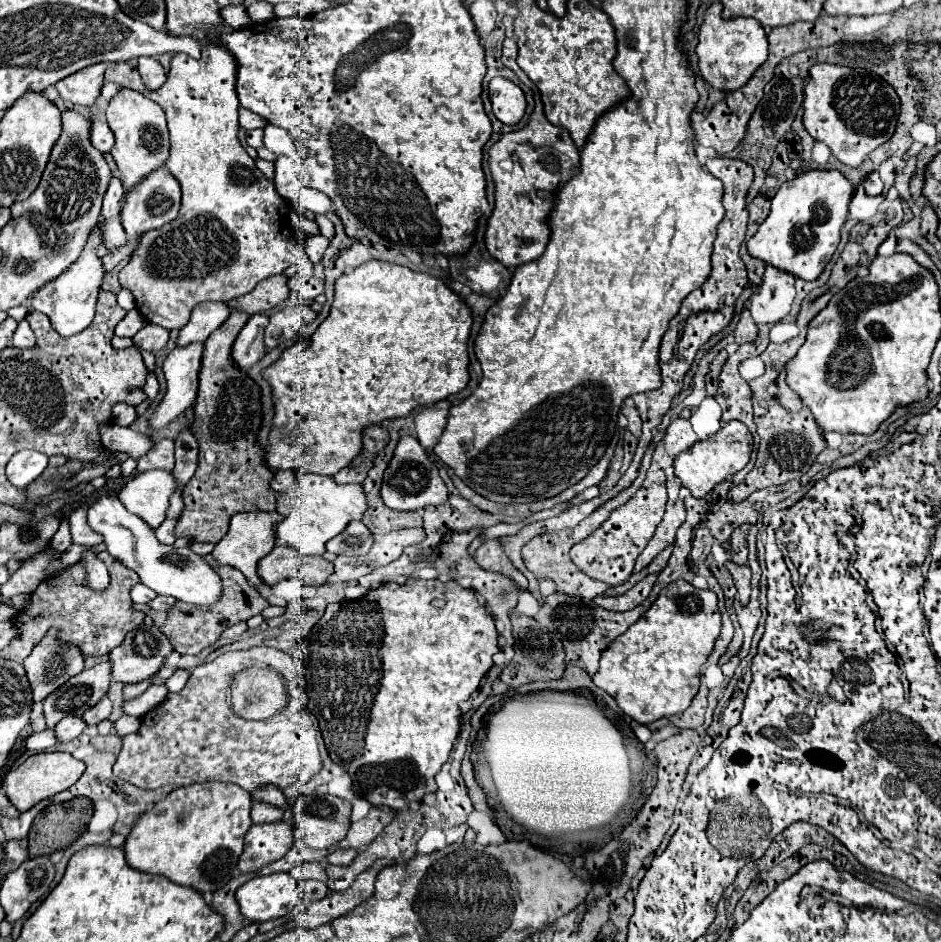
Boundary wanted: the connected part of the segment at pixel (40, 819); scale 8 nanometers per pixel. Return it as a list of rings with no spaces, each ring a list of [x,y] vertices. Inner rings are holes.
[[[75,797],[65,803],[53,803],[41,811],[31,827],[29,855],[51,855],[53,851],[69,847],[79,835],[87,831],[93,817],[93,803],[87,797]]]

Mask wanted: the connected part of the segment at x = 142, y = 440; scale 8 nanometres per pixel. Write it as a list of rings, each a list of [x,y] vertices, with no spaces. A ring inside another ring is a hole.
[[[113,423],[99,425],[99,435],[103,445],[107,445],[109,449],[121,449],[129,453],[129,457],[133,459],[139,459],[141,455],[145,455],[153,445],[153,441],[147,435],[135,433],[127,427],[119,427]]]

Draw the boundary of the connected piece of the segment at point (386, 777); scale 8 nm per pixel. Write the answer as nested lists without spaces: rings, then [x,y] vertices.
[[[409,579],[405,585],[397,583],[385,583],[379,589],[373,589],[363,601],[345,601],[329,605],[325,615],[319,619],[319,623],[311,629],[311,633],[305,639],[305,657],[303,657],[303,669],[307,677],[307,693],[309,693],[309,711],[317,717],[319,729],[323,733],[325,747],[329,751],[329,757],[343,765],[343,769],[351,775],[353,781],[353,793],[357,797],[367,799],[373,807],[383,809],[395,809],[395,811],[407,811],[409,803],[423,801],[427,793],[435,793],[435,775],[441,771],[445,761],[449,759],[449,753],[453,749],[453,743],[457,739],[459,731],[459,703],[469,699],[471,693],[479,689],[479,681],[485,677],[489,667],[493,665],[491,657],[499,651],[497,647],[497,629],[493,625],[491,615],[483,605],[477,603],[477,597],[471,589],[463,589],[455,581],[421,581],[421,579]]]

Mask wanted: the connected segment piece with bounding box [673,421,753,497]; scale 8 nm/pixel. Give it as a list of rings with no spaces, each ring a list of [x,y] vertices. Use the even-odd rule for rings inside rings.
[[[729,421],[713,437],[697,441],[691,449],[679,453],[673,463],[675,475],[681,479],[681,485],[693,493],[693,497],[705,497],[717,483],[741,471],[749,463],[751,449],[753,449],[753,437],[749,429],[741,421]]]

